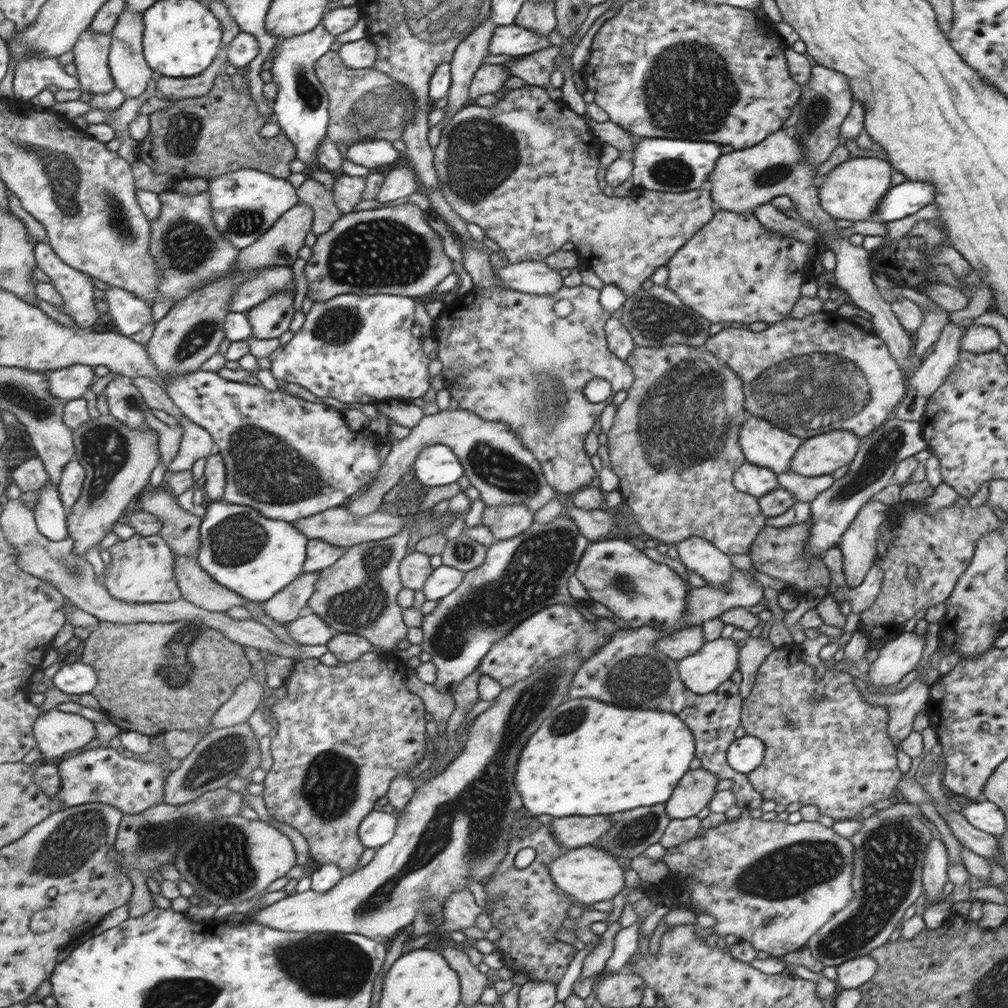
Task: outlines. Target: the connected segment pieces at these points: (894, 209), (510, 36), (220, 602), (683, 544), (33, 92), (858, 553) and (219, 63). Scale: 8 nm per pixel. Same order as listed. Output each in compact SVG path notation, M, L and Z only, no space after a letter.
M904 181L879 199L879 206L870 219L883 223L899 220L927 206L934 198L935 188L928 183Z
M509 24L493 29L488 54L505 54L505 56L523 56L550 46L547 36L537 36L531 30Z
M197 554L193 555L177 555L177 560L175 561L175 575L178 578L178 586L182 590L182 597L186 599L188 602L193 602L194 604L197 604L201 608L205 608L206 610L209 610L211 612L226 612L230 608L233 608L234 606L240 606L243 607L245 603L252 602L247 601L244 597L241 597L237 592L234 592L233 590L230 590L229 588L226 588L225 586L222 586L219 584L219 582L216 582L209 573L199 564L199 559Z
M691 535L675 545L681 564L701 577L703 586L720 588L730 580L734 567L729 555L719 551L710 541Z
M27 52L27 56L15 68L16 100L27 103L30 98L35 98L41 90L45 90L51 84L59 89L81 91L79 78L69 76L57 57L41 58L37 52Z
M869 500L859 508L857 518L851 521L837 544L842 556L842 571L847 587L862 584L866 572L877 557L875 536L883 520L888 520L888 506Z
M222 54L214 60L214 63L202 75L191 77L190 79L162 75L156 82L157 93L155 96L171 102L207 96L213 89L217 77L223 73L228 63Z

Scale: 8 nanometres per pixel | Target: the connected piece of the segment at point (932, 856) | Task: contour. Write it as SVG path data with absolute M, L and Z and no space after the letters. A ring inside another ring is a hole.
M934 839L925 850L926 858L921 868L921 880L924 902L931 902L943 892L947 882L947 852L941 841Z

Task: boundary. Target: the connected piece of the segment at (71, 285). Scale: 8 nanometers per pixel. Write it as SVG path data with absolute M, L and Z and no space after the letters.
M48 241L37 244L35 251L38 267L51 278L50 283L59 292L63 300L61 312L71 316L79 327L89 330L89 327L93 326L97 320L101 320L102 316L97 310L97 298L95 298L95 288L97 286L95 286L93 277L91 278L91 275L87 275L87 273L81 272L79 269L67 264L62 257L54 252Z

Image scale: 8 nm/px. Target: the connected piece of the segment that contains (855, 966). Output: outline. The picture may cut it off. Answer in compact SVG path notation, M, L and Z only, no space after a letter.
M869 955L851 958L835 967L836 979L834 981L843 989L858 988L877 970L875 960Z

